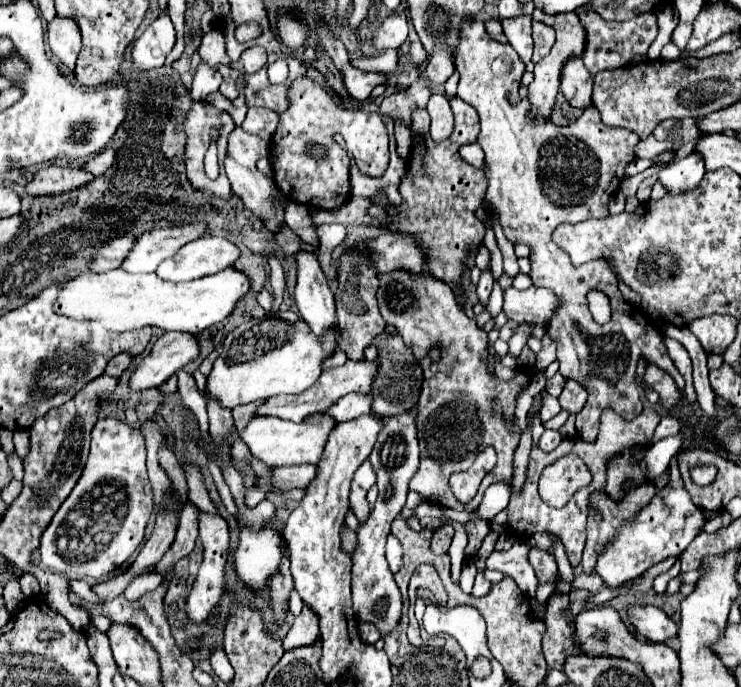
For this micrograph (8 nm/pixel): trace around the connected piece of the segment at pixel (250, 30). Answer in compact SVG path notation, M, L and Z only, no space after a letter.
M247 22L238 26L235 30L235 38L244 43L258 37L262 33L260 25L256 22Z

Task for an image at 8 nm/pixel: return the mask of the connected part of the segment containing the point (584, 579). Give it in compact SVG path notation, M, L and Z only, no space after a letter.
M580 574L575 577L574 581L571 584L571 591L570 591L570 598L572 593L575 590L582 590L582 589L600 589L604 590L607 589L607 586L604 586L602 579L599 576L592 575L588 576L586 574Z

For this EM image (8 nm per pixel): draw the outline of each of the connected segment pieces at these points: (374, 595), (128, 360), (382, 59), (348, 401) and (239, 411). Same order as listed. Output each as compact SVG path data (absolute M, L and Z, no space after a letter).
M416 408L408 414L394 416L384 424L384 430L380 430L376 446L372 448L370 462L378 476L378 500L372 508L372 514L368 516L366 524L358 530L360 546L354 552L354 566L352 566L352 602L354 602L354 614L360 622L372 622L380 638L390 634L402 618L402 596L398 592L398 586L394 582L394 576L388 568L388 562L384 558L384 544L386 536L390 534L390 524L400 514L406 502L408 494L408 482L418 470L418 440L416 440Z
M126 352L114 356L114 358L108 362L108 366L106 366L106 374L120 378L120 376L128 370L128 366L132 364L132 360L134 360L134 358L132 358L130 354L126 354Z
M386 50L384 54L376 58L350 58L350 64L360 70L368 72L382 72L382 74L396 74L398 68L398 52L396 50Z
M348 394L348 396L340 398L338 402L334 402L322 414L328 414L336 424L342 424L352 418L358 418L360 414L368 414L370 402L372 402L372 398L368 394Z
M252 402L246 406L236 406L234 408L234 426L236 430L244 430L244 426L250 422L250 418L254 416L254 410L260 406L262 402Z

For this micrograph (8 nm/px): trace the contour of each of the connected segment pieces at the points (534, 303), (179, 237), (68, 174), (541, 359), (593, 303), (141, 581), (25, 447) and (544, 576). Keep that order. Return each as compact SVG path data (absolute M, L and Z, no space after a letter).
M510 288L506 290L506 300L504 300L504 312L508 314L510 320L514 322L530 322L530 324L540 324L548 326L550 318L558 310L558 300L556 294L548 288L528 288L528 290L516 290Z
M186 224L176 228L160 228L144 232L136 238L122 268L128 272L154 272L164 258L172 258L186 242L202 236L206 224Z
M46 166L34 174L34 180L26 184L28 196L58 196L90 184L94 176L84 170L68 166Z
M544 334L544 336L542 336L542 350L540 350L538 356L536 356L536 367L548 368L554 360L556 360L556 344L552 344L550 336Z
M592 290L588 294L588 306L590 306L590 312L598 324L606 324L610 320L610 302L602 292Z
M142 574L142 576L136 576L136 578L132 580L132 584L126 588L124 596L126 596L128 600L138 600L138 598L142 598L144 594L156 590L160 584L162 584L162 576L160 576L160 574Z
M18 430L14 434L14 446L16 446L16 454L24 460L28 456L28 452L30 452L30 434Z
M530 548L528 562L532 564L532 568L540 584L546 583L548 580L550 582L556 580L558 566L556 566L556 560L554 560L554 554L552 552L544 552L544 550L538 550L538 548Z

